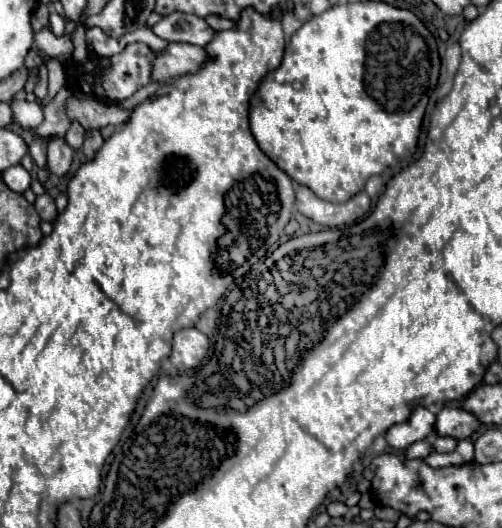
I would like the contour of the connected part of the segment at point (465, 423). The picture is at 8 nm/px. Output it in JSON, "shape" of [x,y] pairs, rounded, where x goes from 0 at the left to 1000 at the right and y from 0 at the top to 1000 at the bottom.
{"shape":[[[880,773],[876,784],[869,788],[869,803],[865,803],[865,822],[869,826],[900,826],[912,833],[924,833],[932,826],[940,826],[940,818],[948,818],[956,811],[956,799],[948,788],[940,788],[936,780],[920,777],[920,773]]]}

